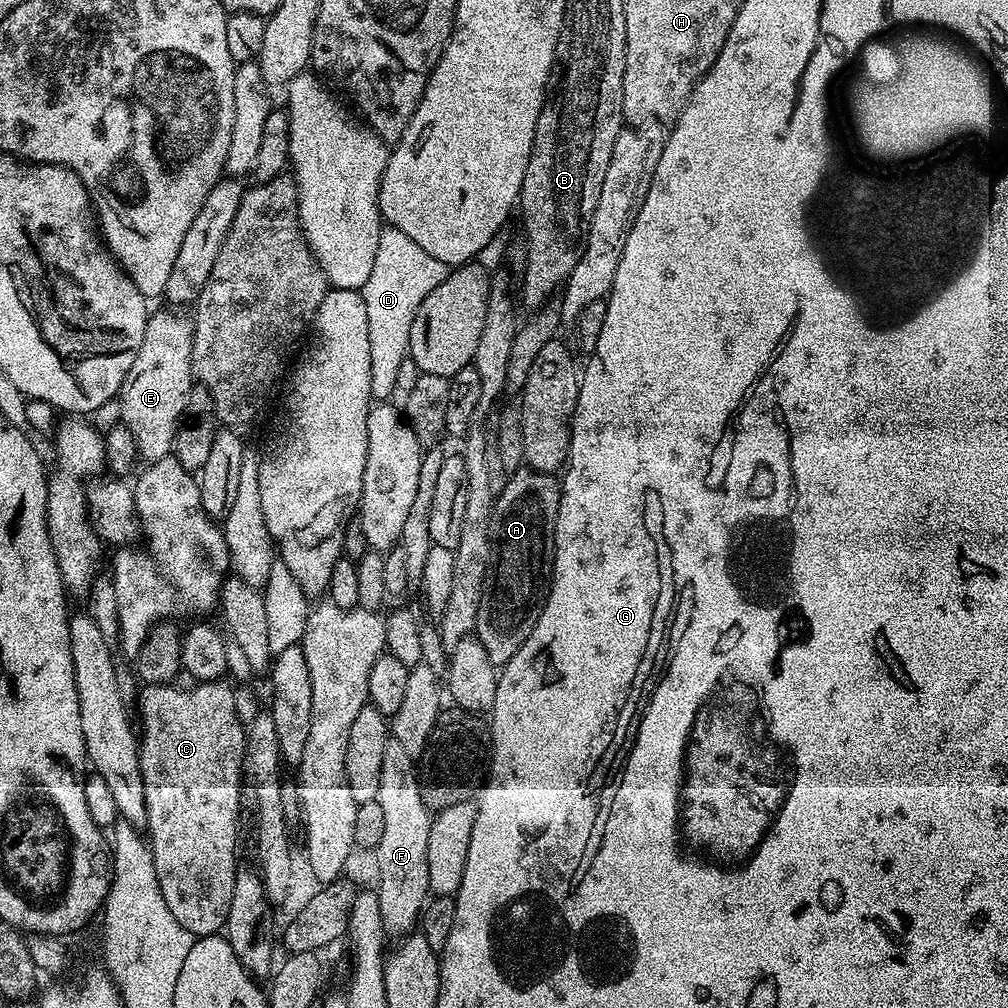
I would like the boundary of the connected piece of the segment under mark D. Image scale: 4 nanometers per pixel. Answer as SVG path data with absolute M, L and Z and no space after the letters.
M391 226L381 227L378 238L378 251L374 253L374 266L370 278L366 278L364 301L366 302L366 322L370 338L370 386L376 398L388 398L391 392L397 391L398 370L404 360L409 359L410 326L418 306L434 290L446 282L450 265L438 262L418 246L418 242L406 238L402 230Z

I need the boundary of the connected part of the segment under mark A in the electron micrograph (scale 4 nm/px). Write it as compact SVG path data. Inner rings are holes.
M521 466L509 475L505 490L496 494L490 518L490 562L474 635L482 642L486 658L497 666L508 664L522 650L548 601L561 491L555 475Z

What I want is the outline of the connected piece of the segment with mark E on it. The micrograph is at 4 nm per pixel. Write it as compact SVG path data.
M168 310L172 312L156 312L153 311L148 317L148 325L146 326L146 334L142 338L142 346L136 352L134 362L130 366L130 370L126 374L126 378L122 382L118 393L118 399L122 406L122 422L130 430L130 434L134 434L134 442L140 451L140 460L144 462L151 462L153 460L160 460L163 456L169 455L172 452L172 443L174 442L174 434L180 425L180 419L184 417L186 410L186 398L190 398L190 390L194 386L194 377L192 375L192 322L186 315L179 316L179 311Z

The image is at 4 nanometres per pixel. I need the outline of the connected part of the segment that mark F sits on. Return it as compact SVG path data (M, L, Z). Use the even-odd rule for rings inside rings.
M388 739L386 750L382 750L382 778L375 798L382 806L386 831L382 834L382 842L378 842L374 850L376 872L380 875L380 885L375 885L374 891L378 894L385 933L392 935L393 932L396 938L411 933L417 927L430 896L426 878L426 846L433 813L423 802L418 768L412 764L415 764L413 756L397 740Z

